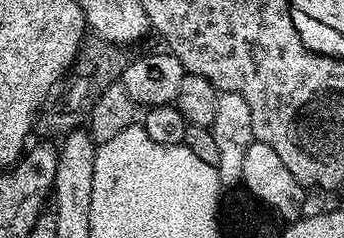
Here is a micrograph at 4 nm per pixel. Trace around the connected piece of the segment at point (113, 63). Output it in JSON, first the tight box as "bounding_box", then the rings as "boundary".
{"bounding_box":[35,33,131,141],"boundary":[[[92,33],[86,34],[81,40],[81,48],[77,54],[77,59],[71,68],[71,78],[68,80],[69,88],[65,91],[65,107],[69,111],[57,111],[54,115],[38,114],[35,124],[35,131],[42,140],[60,141],[72,131],[78,130],[88,120],[91,109],[99,97],[103,97],[103,92],[111,89],[111,85],[120,83],[123,69],[127,69],[131,58],[128,46],[103,41],[103,37]]]}

